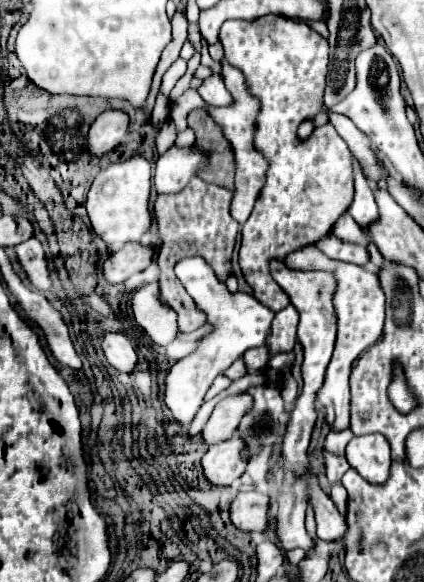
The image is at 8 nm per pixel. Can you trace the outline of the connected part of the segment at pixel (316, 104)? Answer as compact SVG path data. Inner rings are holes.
M263 16L255 22L247 20L225 20L221 26L221 44L225 46L227 60L231 60L233 66L243 70L249 90L261 100L261 112L257 116L257 134L255 134L255 146L261 150L269 160L269 172L267 182L261 190L261 196L249 216L249 220L241 228L241 250L239 250L239 266L247 280L247 284L253 288L253 296L263 302L265 306L273 310L281 310L289 304L289 296L277 286L277 282L271 276L269 264L273 260L285 262L285 258L299 248L315 246L321 238L325 238L333 224L341 214L347 212L347 208L353 202L353 156L345 140L335 132L333 124L327 122L321 128L315 128L311 136L305 140L299 140L297 128L299 124L309 118L311 114L319 114L323 106L323 92L327 86L327 64L329 64L329 42L315 32L311 26L303 22L287 20L285 16Z

